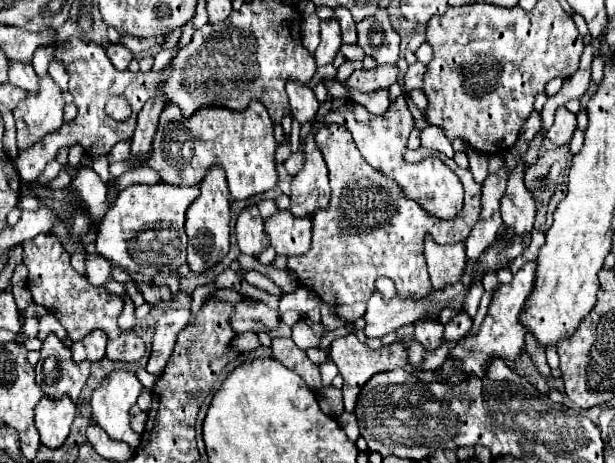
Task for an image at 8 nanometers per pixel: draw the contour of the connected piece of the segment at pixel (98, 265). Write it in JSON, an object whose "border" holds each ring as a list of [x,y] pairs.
{"border":[[[89,245],[87,251],[89,251],[89,259],[87,259],[87,277],[89,277],[89,281],[93,285],[105,285],[107,281],[113,279],[111,277],[111,265],[95,253],[95,245]]]}

